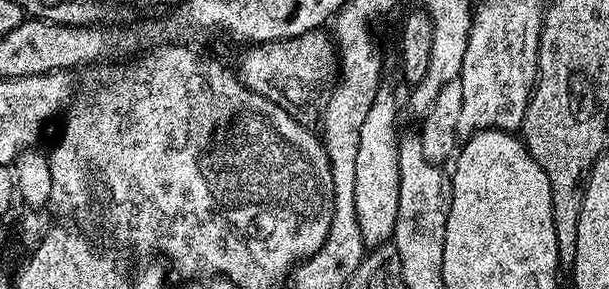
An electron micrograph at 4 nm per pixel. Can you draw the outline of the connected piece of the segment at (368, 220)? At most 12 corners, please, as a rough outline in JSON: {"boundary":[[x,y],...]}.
{"boundary":[[379,85],[360,126],[357,223],[369,247],[399,211],[398,98]]}

